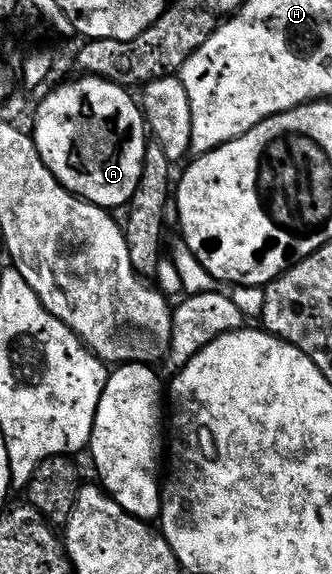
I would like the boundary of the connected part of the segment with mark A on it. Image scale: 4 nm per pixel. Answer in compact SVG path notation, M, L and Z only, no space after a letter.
M93 75L77 77L74 83L65 83L57 87L37 107L37 120L33 123L31 134L33 144L43 157L43 165L51 169L57 180L80 199L94 203L96 207L114 209L129 205L139 189L143 177L145 146L147 144L147 124L145 112L138 100L133 99L128 90L106 79L97 79Z

